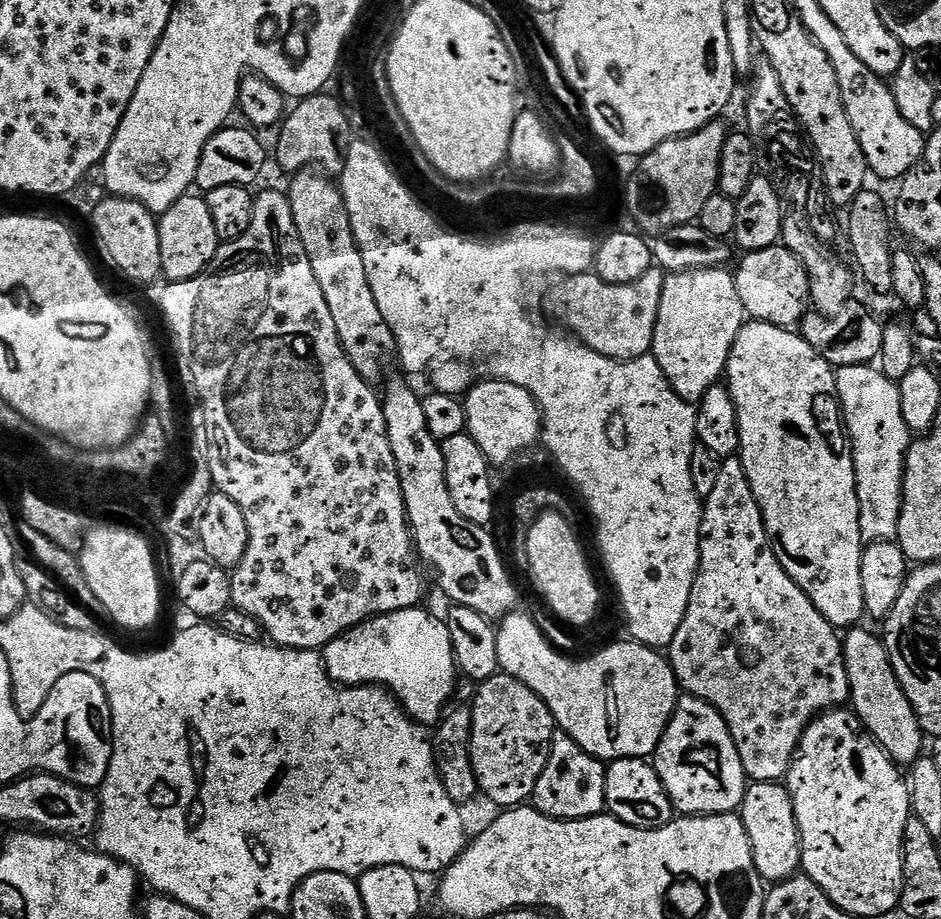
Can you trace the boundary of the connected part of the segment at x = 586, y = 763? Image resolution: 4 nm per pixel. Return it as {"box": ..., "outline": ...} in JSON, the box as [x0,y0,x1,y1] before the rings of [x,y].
{"box":[531,730,606,820],"outline":[[[557,730],[552,733],[552,745],[546,758],[546,764],[532,791],[531,807],[538,809],[543,816],[555,820],[581,820],[587,816],[599,816],[605,811],[606,764],[598,760],[574,738]]]}

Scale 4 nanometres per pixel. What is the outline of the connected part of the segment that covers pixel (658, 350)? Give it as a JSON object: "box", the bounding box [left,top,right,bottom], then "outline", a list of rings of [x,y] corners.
{"box":[651,267,746,402],"outline":[[[727,267],[699,268],[664,277],[658,322],[654,326],[651,356],[683,400],[698,402],[706,390],[721,383],[734,338],[743,330],[746,315],[733,273]]]}

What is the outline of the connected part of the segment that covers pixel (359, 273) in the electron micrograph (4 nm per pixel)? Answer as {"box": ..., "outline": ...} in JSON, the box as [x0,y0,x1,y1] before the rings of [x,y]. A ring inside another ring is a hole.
{"box":[286,170,396,385],"outline":[[[316,170],[297,172],[291,177],[292,185],[286,188],[290,210],[294,216],[294,226],[300,244],[310,258],[310,270],[314,270],[314,278],[318,278],[318,286],[322,286],[322,298],[326,298],[326,306],[330,306],[330,315],[334,318],[334,330],[338,330],[338,338],[344,347],[344,355],[354,366],[354,370],[368,384],[375,385],[376,379],[384,372],[384,363],[396,350],[390,326],[382,318],[378,304],[374,302],[374,292],[370,290],[370,282],[366,278],[366,266],[362,266],[362,254],[356,245],[354,230],[350,226],[350,214],[346,210],[344,195],[335,183],[332,184],[327,175]]]}

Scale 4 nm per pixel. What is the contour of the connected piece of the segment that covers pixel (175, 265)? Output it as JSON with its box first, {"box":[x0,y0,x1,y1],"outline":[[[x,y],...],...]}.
{"box":[158,194,222,281],"outline":[[[189,194],[178,198],[170,210],[162,213],[158,223],[160,270],[165,281],[192,280],[211,265],[222,242],[214,230],[214,218],[210,218],[210,206],[203,195]]]}

